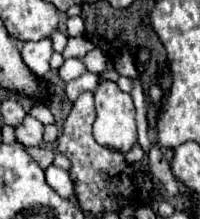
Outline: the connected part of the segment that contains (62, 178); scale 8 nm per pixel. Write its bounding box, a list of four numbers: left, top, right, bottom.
[46,164,74,198]

